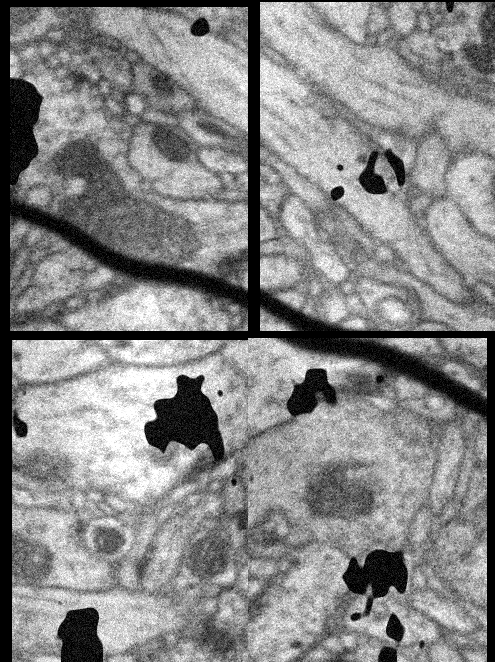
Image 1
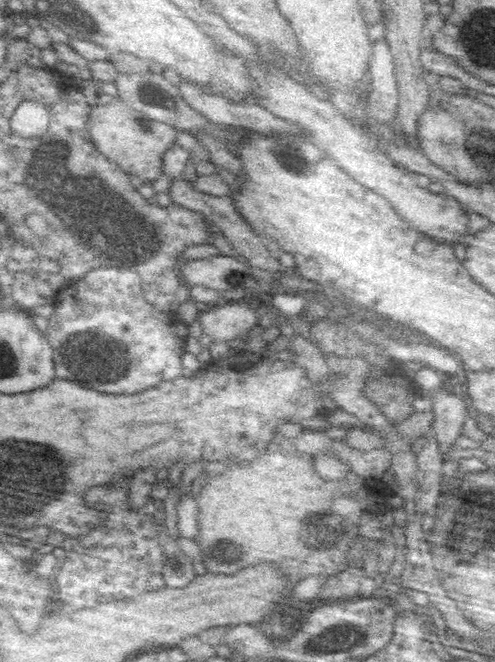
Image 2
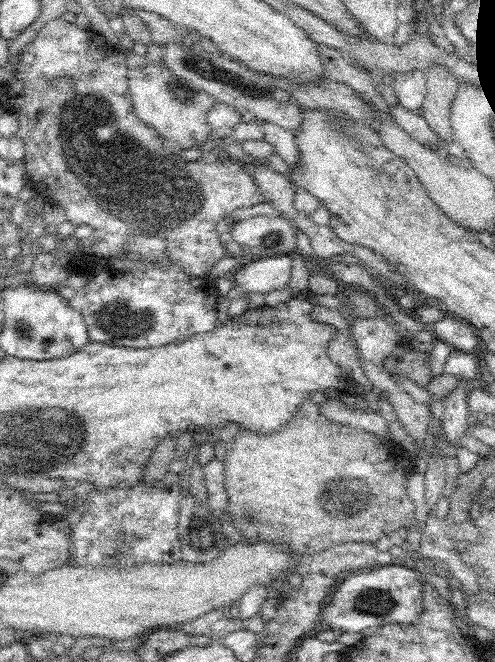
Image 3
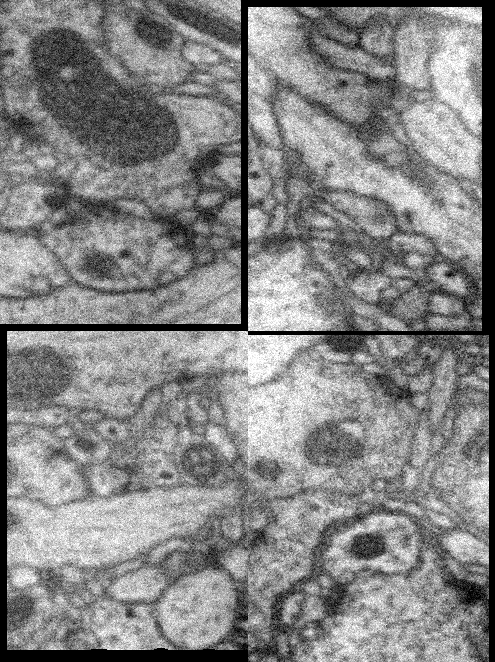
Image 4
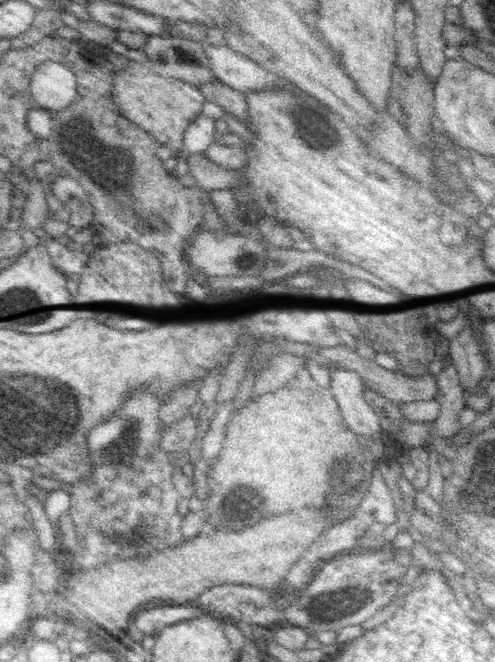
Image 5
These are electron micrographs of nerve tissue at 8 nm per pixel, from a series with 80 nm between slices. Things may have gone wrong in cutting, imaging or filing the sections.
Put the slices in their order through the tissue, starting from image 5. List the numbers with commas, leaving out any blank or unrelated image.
5, 2, 3, 4, 1

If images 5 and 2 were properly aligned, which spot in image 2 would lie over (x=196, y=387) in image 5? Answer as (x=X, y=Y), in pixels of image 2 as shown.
(x=171, y=449)

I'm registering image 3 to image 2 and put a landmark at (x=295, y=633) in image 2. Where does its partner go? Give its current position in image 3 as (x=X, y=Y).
(x=320, y=595)

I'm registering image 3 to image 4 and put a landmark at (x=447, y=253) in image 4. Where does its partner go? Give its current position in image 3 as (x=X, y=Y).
(x=464, y=315)

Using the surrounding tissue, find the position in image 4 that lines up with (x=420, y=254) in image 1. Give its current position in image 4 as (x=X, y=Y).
(x=407, y=158)

